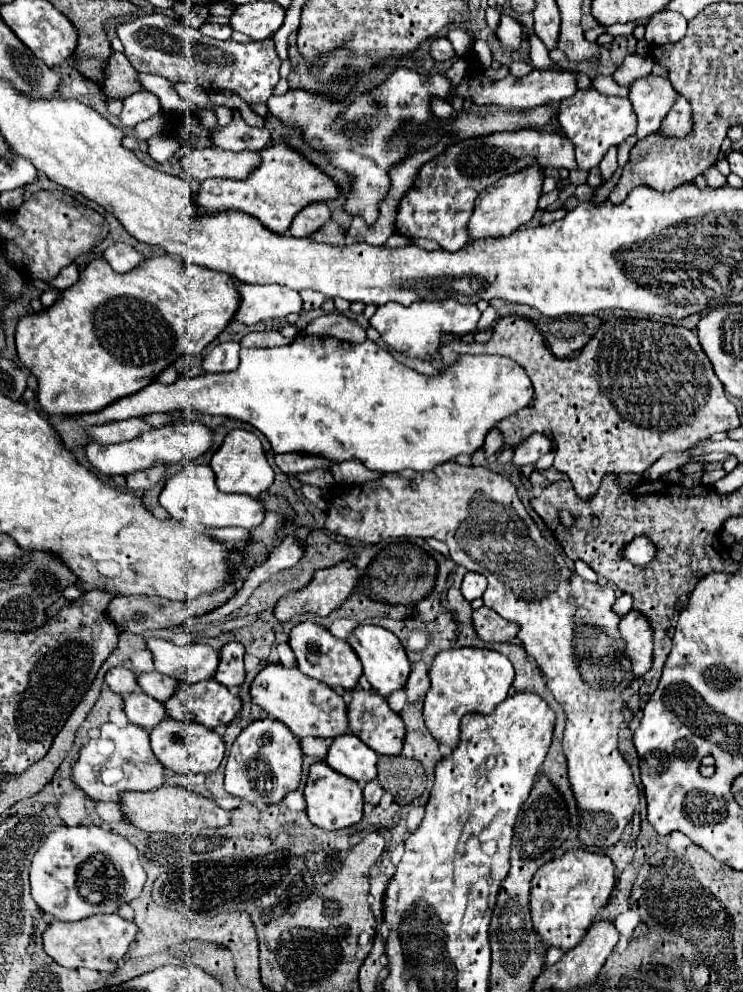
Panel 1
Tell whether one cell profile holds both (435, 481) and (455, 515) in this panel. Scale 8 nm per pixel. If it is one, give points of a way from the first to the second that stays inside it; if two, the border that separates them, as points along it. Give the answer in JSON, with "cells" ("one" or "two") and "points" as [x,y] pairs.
{"cells":"one","points":[[445,498]]}

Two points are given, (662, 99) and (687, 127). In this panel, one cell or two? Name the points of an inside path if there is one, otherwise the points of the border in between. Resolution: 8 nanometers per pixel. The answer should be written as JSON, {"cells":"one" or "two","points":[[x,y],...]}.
{"cells":"two","points":[[658,132],[665,115],[671,110],[680,94]]}

